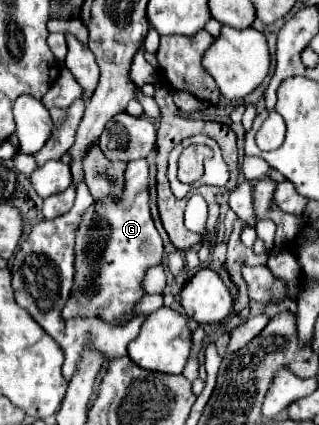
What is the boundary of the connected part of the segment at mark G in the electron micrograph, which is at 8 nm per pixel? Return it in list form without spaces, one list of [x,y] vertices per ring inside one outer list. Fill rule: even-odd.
[[[146,159],[128,163],[120,199],[106,197],[104,201],[94,201],[94,205],[82,213],[74,253],[74,287],[62,309],[62,317],[88,317],[102,319],[110,325],[126,325],[132,319],[134,305],[144,297],[142,279],[146,271],[164,259],[164,245],[148,209]],[[104,221],[108,221],[108,225],[102,225]]]

